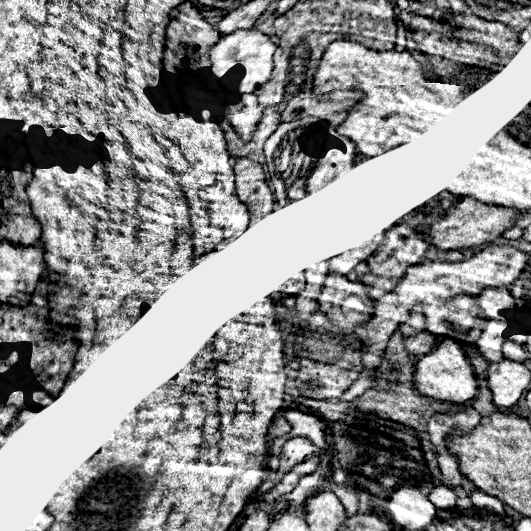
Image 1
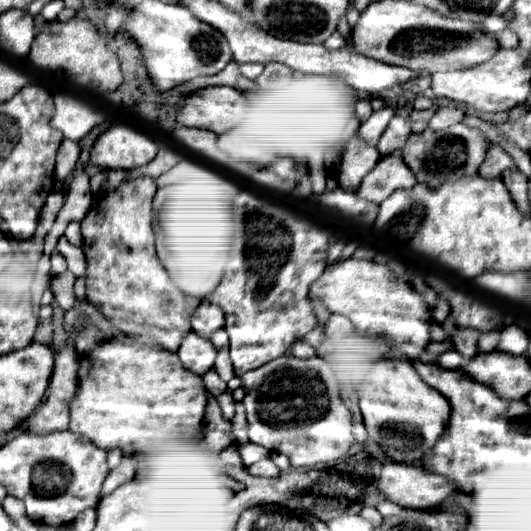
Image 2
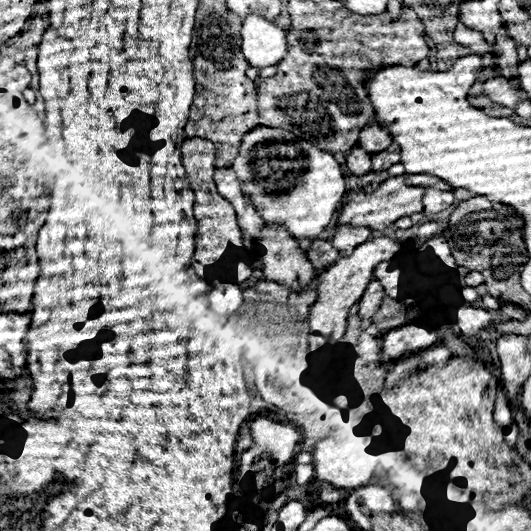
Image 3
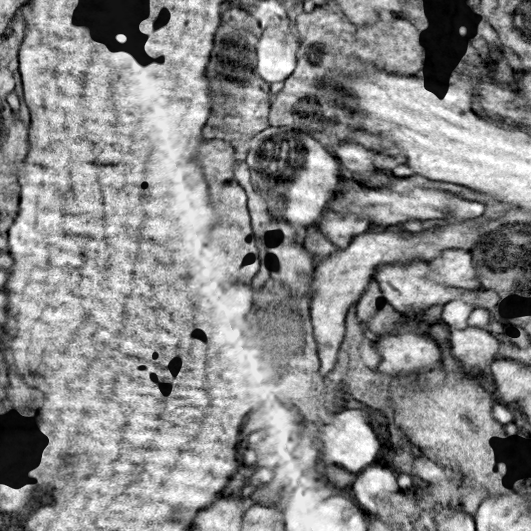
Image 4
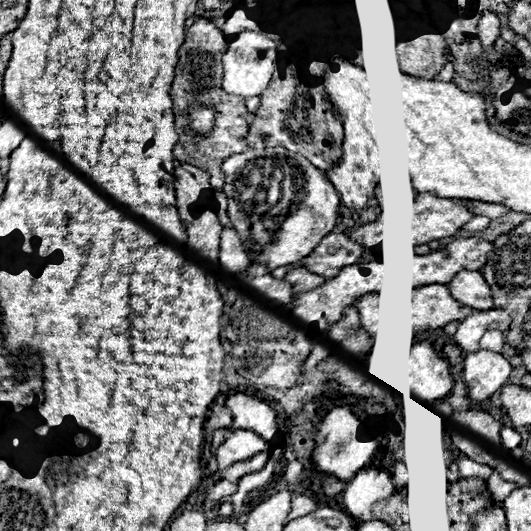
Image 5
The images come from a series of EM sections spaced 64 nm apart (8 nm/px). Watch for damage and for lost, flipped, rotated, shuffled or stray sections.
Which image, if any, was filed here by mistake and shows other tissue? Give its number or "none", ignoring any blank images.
2

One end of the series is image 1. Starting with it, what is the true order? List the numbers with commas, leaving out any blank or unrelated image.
1, 5, 4, 3

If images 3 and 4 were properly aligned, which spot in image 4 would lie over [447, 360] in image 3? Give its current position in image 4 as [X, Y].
[443, 374]

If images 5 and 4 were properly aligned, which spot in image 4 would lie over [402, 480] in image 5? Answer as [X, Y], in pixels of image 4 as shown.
[407, 481]

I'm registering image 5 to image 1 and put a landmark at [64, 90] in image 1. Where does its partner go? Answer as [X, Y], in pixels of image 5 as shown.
[73, 137]

